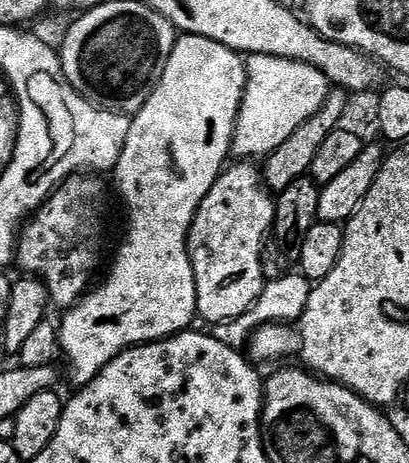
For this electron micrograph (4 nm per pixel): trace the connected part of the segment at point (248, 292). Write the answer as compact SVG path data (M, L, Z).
M250 162L234 163L223 171L212 186L212 190L208 190L204 202L198 207L198 213L194 216L188 237L190 261L196 278L198 316L206 319L206 324L210 326L240 318L256 302L264 285L261 270L263 247L274 227L275 197L264 187L259 169L253 168L250 165L253 163Z

